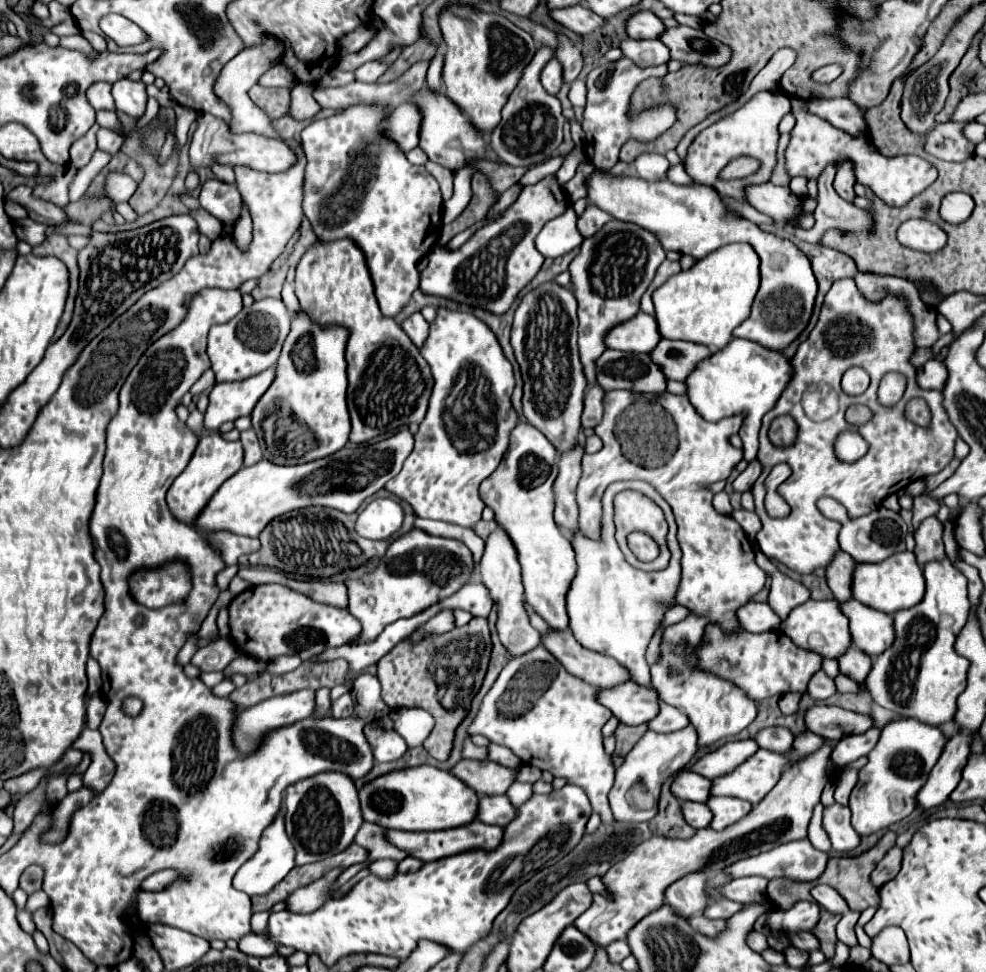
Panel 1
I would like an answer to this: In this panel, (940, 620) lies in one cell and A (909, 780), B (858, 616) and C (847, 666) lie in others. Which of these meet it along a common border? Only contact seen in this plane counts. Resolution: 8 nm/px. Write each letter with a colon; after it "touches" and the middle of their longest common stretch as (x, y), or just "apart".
A: touches (919, 720)
B: touches (893, 640)
C: touches (870, 670)

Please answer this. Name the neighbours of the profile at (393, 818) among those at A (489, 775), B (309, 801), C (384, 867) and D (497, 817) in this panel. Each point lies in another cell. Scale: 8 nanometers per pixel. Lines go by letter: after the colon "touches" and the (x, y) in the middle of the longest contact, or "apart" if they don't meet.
A: touches (464, 782)
B: touches (360, 806)
C: apart
D: touches (477, 807)

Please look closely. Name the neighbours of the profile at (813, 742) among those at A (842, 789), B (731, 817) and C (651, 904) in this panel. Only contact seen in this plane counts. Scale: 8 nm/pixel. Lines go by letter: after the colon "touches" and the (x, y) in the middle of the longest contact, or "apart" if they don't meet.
A: apart
B: apart
C: touches (808, 753)

